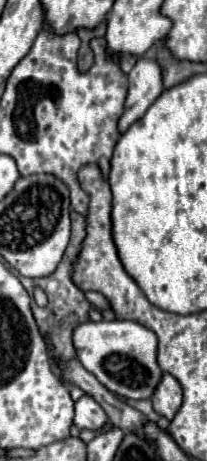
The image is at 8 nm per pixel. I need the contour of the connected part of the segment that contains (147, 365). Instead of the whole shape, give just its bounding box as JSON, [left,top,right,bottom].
[72,321,162,399]

